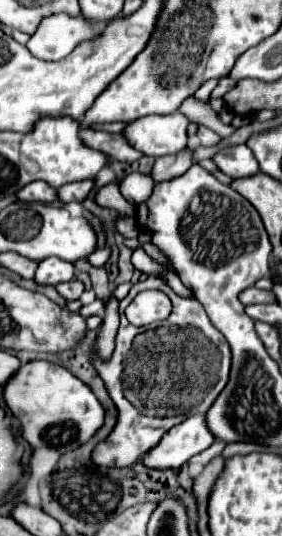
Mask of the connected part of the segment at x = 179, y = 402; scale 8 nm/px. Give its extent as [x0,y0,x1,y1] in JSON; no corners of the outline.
[94,276,232,466]

